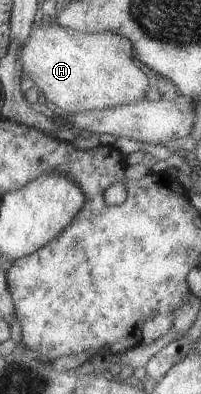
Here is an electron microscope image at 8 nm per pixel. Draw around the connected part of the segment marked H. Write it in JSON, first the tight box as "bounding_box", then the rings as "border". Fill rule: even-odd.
{"bounding_box":[19,21,149,114],"border":[[[51,21],[49,24],[49,27],[46,23],[40,25],[33,34],[29,33],[19,50],[22,72],[31,78],[36,89],[47,101],[55,104],[59,109],[63,109],[65,113],[76,114],[77,112],[136,104],[138,101],[144,100],[145,93],[149,89],[147,75],[135,65],[134,49],[127,38],[111,32],[74,32],[60,28],[55,21]]]}

